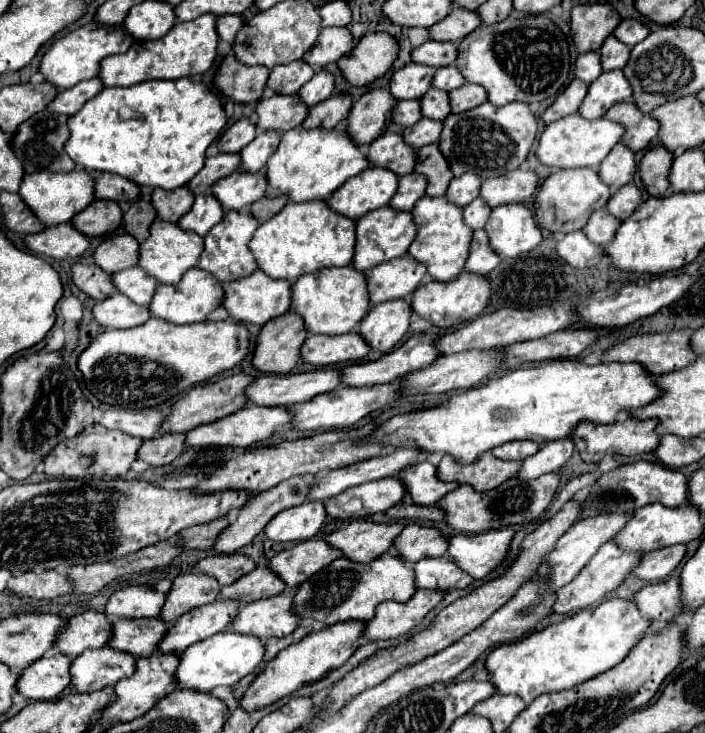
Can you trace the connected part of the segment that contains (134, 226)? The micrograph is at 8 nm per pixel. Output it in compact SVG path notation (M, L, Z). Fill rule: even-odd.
M136 200L130 204L128 212L124 214L124 228L132 234L138 242L144 242L150 236L150 224L156 218L156 208L148 200Z

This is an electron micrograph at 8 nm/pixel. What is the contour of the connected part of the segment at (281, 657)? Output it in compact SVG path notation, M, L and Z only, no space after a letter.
M344 622L344 626L328 626L318 632L310 632L300 642L284 648L276 658L272 658L264 666L264 670L256 676L256 680L240 696L240 706L246 712L254 712L254 710L260 710L264 706L278 702L280 698L292 694L304 684L312 684L324 678L328 672L340 668L354 654L354 650L360 644L362 632L364 632L364 622Z

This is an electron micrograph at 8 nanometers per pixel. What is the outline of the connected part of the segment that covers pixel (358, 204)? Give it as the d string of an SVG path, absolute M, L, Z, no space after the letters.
M368 168L364 174L350 178L328 200L334 212L358 220L370 210L386 206L398 190L398 174L388 168Z

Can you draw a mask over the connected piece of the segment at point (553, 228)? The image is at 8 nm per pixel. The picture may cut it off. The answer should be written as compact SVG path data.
M576 168L576 170L558 170L554 172L536 194L536 220L542 228L550 232L574 232L582 230L592 212L606 206L610 198L610 188L600 180L598 172L592 168Z

